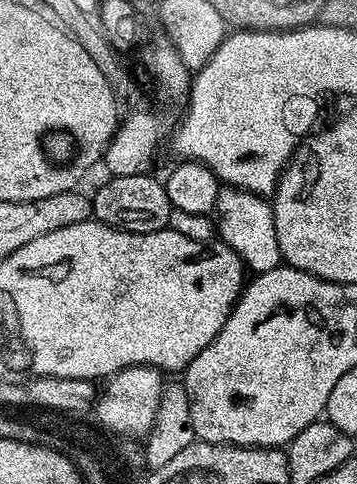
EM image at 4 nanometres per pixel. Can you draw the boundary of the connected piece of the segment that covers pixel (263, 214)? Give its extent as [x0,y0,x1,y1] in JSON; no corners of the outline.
[215,186,282,273]

